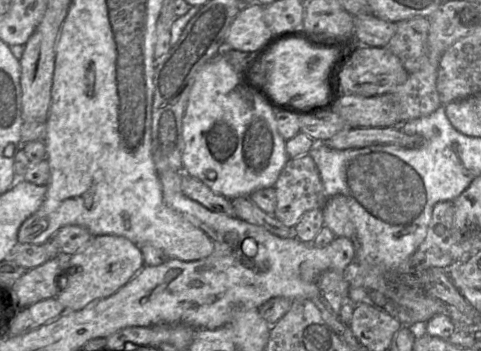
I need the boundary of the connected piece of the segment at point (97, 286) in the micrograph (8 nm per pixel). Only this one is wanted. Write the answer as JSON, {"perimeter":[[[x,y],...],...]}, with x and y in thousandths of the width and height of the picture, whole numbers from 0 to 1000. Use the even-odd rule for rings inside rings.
{"perimeter":[[[243,670],[195,672],[164,718],[148,726],[114,846],[135,886],[173,880],[185,863],[222,849],[264,809],[299,758],[295,718],[283,695]]]}

